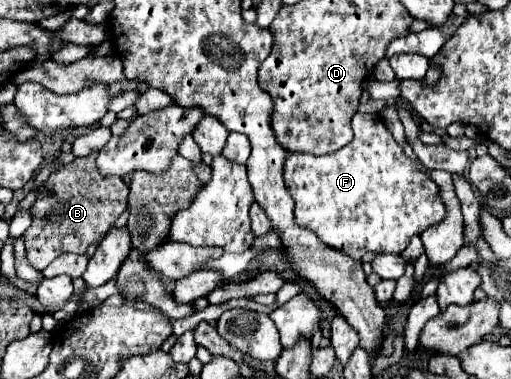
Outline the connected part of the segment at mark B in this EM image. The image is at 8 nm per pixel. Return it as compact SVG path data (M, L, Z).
M95 154L76 157L71 164L63 166L59 172L51 174L49 180L39 186L37 200L31 206L33 222L23 234L27 262L43 272L43 268L65 252L85 254L87 248L97 242L111 224L117 222L127 206L129 188L119 176L101 176L95 170Z

